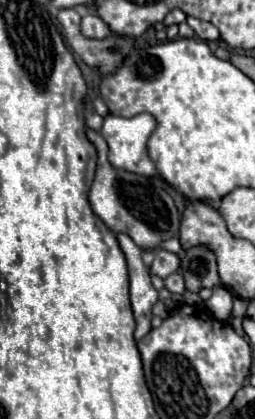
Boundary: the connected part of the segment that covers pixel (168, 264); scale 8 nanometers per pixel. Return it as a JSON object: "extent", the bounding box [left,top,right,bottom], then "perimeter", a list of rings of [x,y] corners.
{"extent":[150,249,180,279],"perimeter":[[[158,249],[158,251],[154,253],[154,261],[152,261],[152,265],[150,265],[150,273],[164,279],[164,277],[168,277],[170,273],[178,271],[178,267],[180,267],[178,255],[174,255],[174,253],[170,253],[170,251],[164,251],[164,249]]]}

